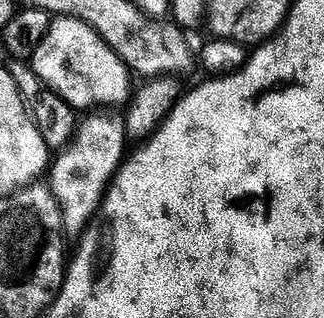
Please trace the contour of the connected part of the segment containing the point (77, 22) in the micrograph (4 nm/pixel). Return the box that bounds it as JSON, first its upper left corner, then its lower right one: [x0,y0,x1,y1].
[32,17,132,109]

